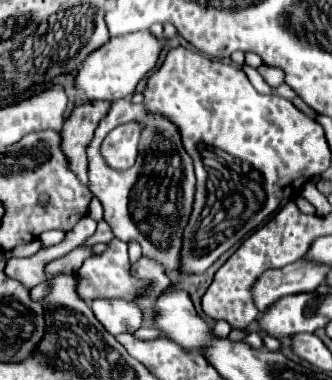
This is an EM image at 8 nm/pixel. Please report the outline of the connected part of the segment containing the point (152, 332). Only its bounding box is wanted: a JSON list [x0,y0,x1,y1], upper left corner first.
[133,326,163,340]

